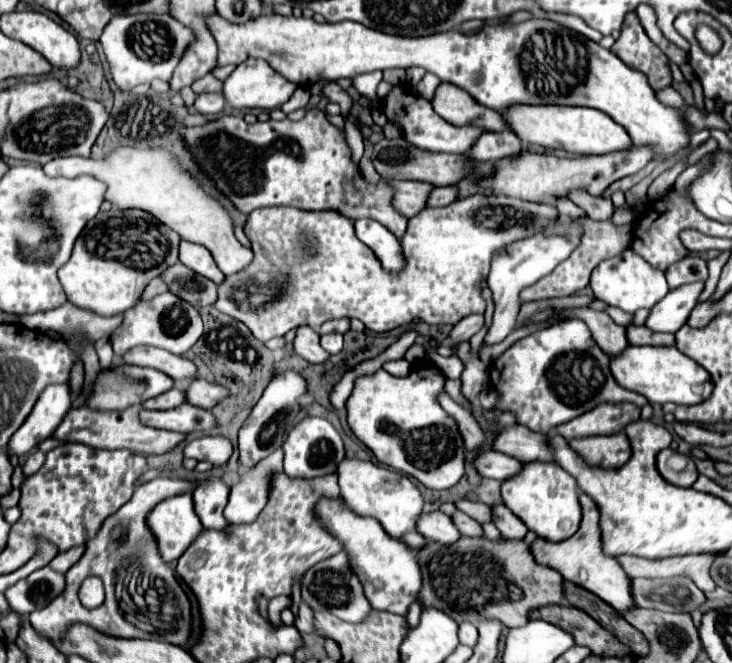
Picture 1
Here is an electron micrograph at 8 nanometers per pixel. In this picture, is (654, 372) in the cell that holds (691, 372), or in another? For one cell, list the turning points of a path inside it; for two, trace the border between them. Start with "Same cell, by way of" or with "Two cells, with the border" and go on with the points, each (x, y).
Same cell, by way of (672, 369)

